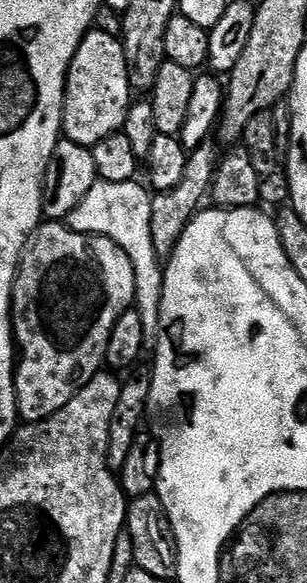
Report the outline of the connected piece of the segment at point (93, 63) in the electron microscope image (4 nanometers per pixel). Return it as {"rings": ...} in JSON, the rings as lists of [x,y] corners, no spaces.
{"rings":[[[92,28],[83,37],[81,47],[77,47],[77,55],[73,55],[73,63],[67,72],[62,136],[88,147],[101,143],[101,139],[122,130],[132,104],[133,90],[129,83],[122,40]]]}

